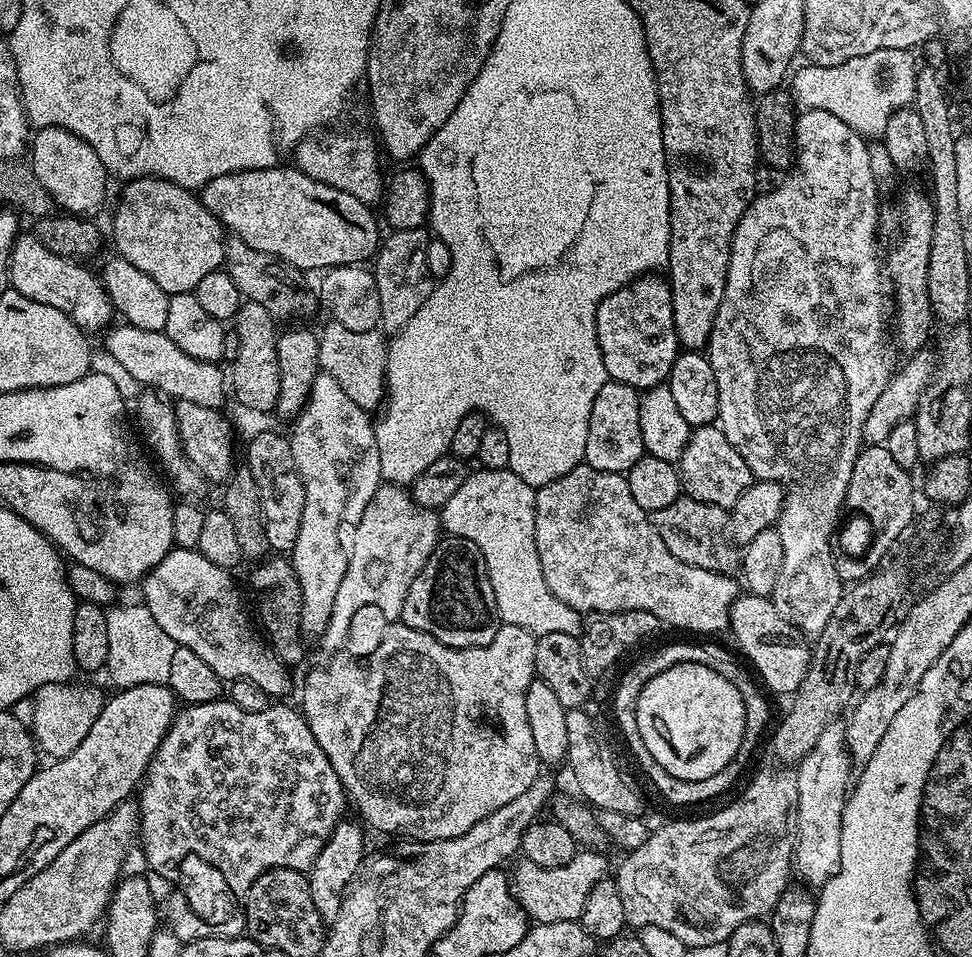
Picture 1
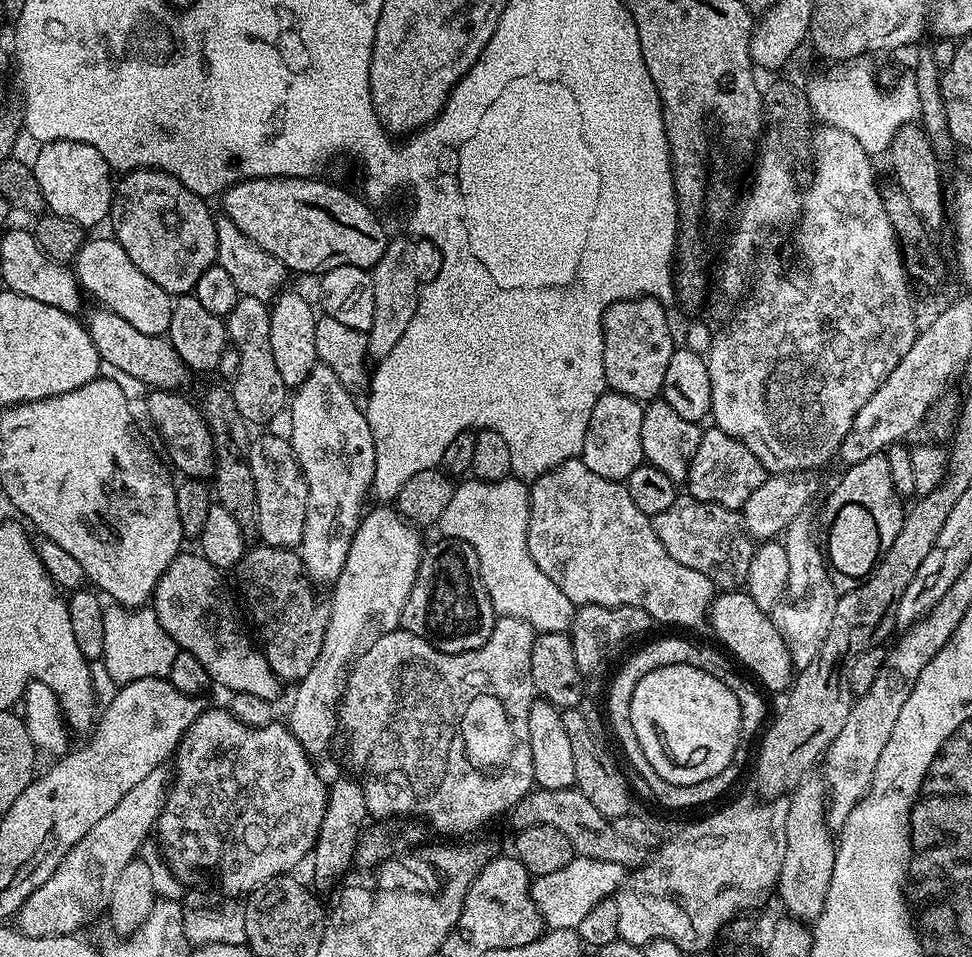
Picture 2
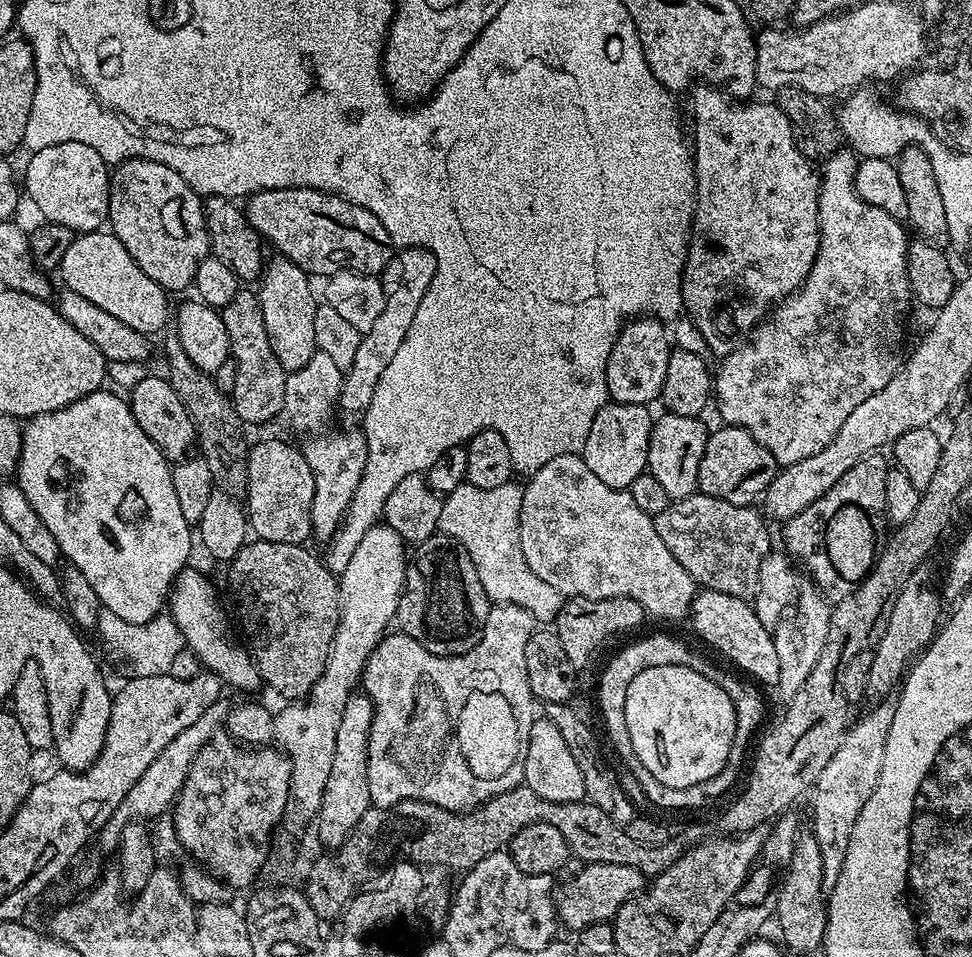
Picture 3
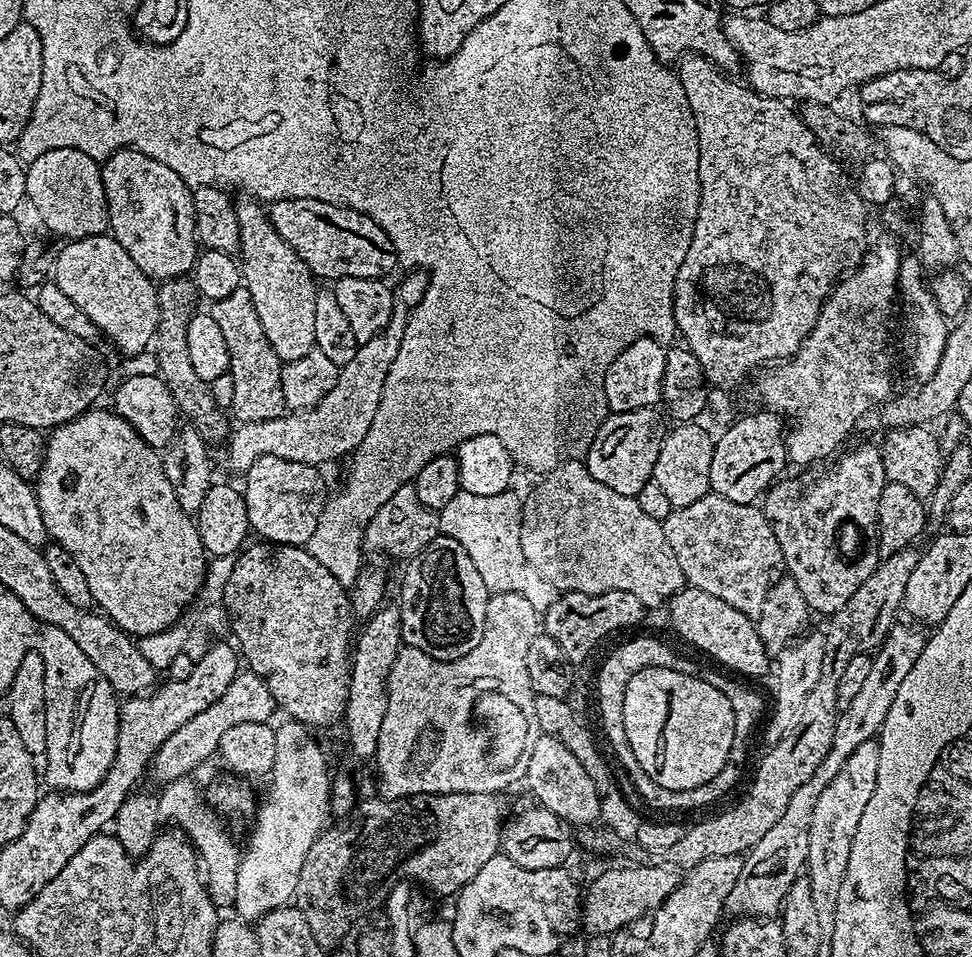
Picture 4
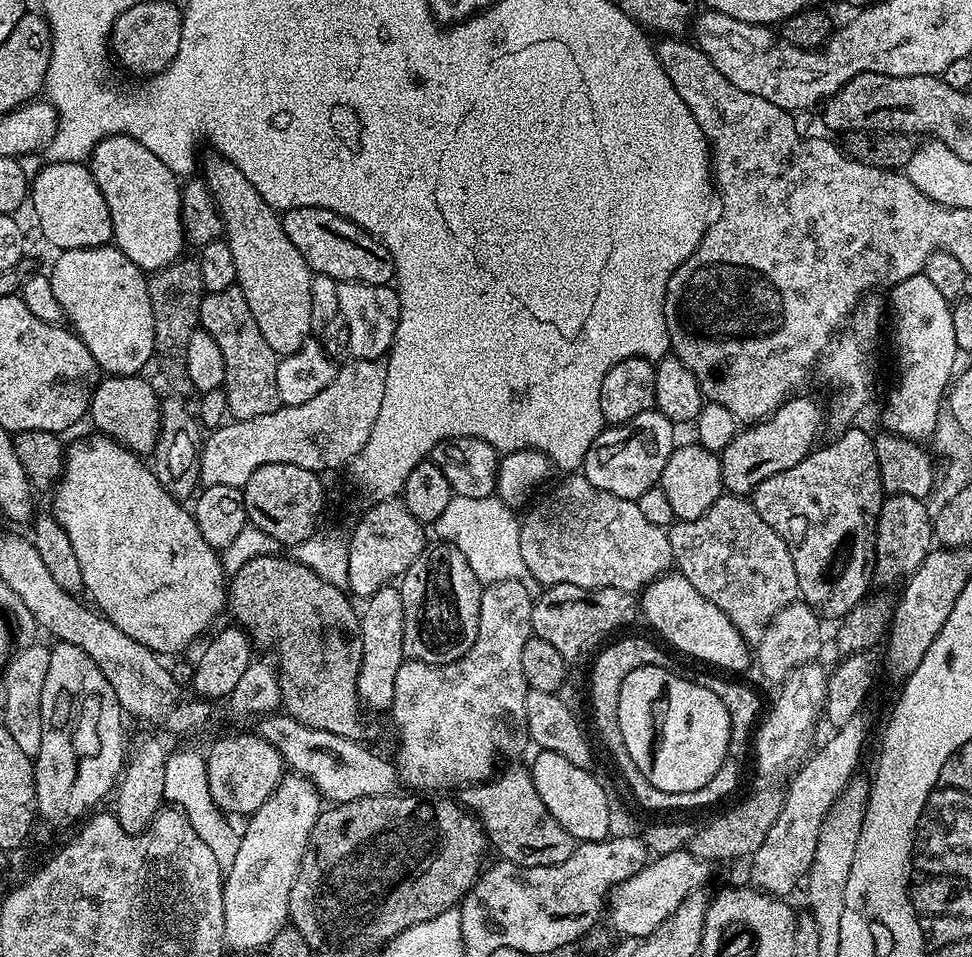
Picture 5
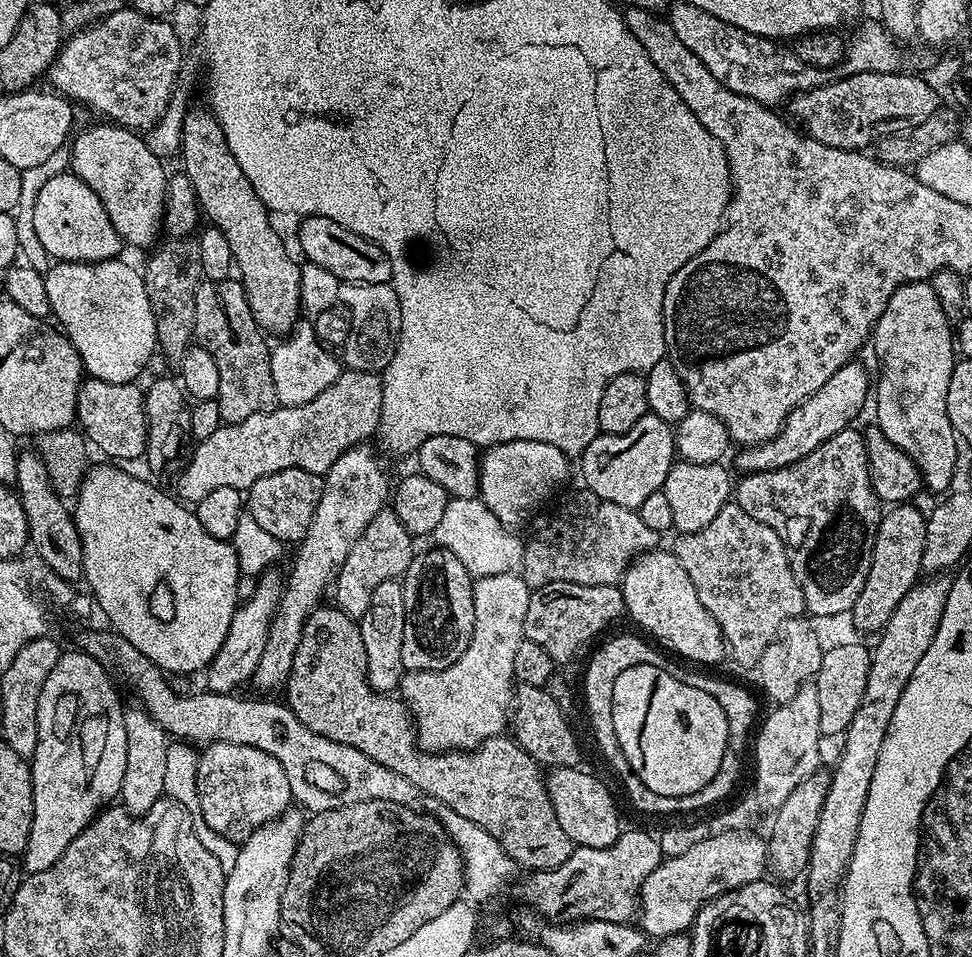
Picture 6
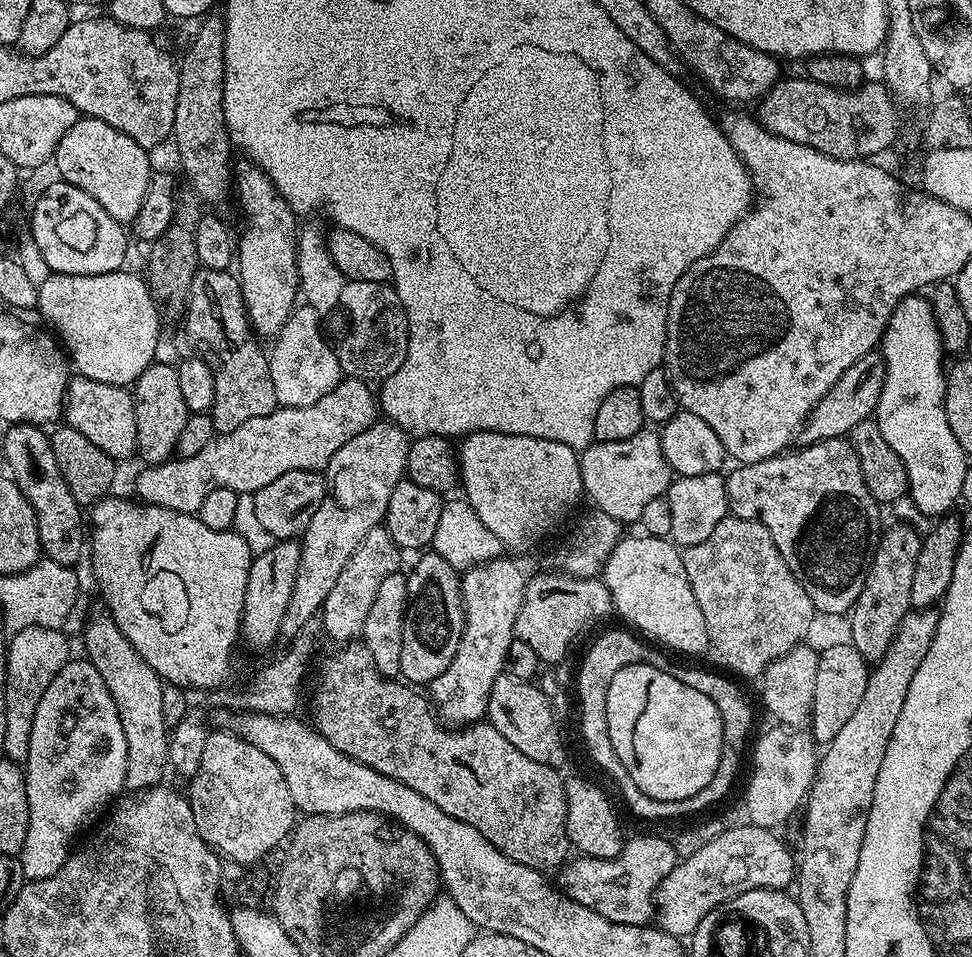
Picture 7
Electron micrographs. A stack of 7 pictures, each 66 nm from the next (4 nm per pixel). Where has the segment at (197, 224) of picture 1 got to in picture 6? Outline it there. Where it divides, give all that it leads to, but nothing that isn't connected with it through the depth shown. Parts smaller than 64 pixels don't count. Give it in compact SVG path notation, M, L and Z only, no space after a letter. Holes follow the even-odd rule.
M111 122L99 123L85 132L75 133L70 144L70 171L98 194L114 230L118 230L125 245L151 249L162 236L164 195L169 178L169 173L164 172L165 161L152 151L147 139L133 129Z

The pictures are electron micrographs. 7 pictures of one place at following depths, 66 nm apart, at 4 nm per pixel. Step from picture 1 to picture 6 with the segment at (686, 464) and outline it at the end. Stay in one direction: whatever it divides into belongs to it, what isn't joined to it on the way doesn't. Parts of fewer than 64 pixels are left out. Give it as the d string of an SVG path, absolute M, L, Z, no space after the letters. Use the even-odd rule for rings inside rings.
M849 362L841 366L821 388L814 390L810 398L803 400L786 418L782 430L774 438L761 444L750 444L739 449L740 457L736 464L741 473L769 472L790 466L810 450L818 450L826 438L834 438L844 428L853 423L852 419L864 408L864 403L870 400L870 380L868 372L857 362Z

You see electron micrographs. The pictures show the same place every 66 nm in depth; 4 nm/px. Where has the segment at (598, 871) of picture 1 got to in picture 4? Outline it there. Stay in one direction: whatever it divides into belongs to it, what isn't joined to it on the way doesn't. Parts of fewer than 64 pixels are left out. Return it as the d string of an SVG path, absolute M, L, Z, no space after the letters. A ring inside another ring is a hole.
M624 866L628 868L608 868L601 876L592 880L589 888L585 887L582 892L582 924L588 927L592 934L611 934L627 928L635 920L643 920L649 914L659 908L661 902L668 897L669 892L676 887L678 876L668 866Z

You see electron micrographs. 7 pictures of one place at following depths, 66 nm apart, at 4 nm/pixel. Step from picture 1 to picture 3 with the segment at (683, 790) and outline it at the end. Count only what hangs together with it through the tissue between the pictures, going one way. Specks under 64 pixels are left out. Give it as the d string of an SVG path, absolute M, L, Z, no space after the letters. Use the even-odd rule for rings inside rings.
M656 632L653 636L644 636L641 640L626 645L621 652L614 653L609 658L608 665L601 670L600 681L596 684L596 696L594 695L594 704L598 709L599 719L602 724L604 720L604 728L608 731L608 740L612 743L613 750L620 755L621 762L628 767L628 772L636 779L637 786L654 803L664 803L668 808L704 808L712 804L708 796L713 796L715 801L719 801L723 797L723 792L730 791L740 776L740 767L743 764L745 767L750 745L753 743L752 732L759 733L761 731L760 723L764 720L764 700L751 688L753 685L747 679L741 678L735 671L729 670L727 667L724 668L719 668L714 661L707 660L702 653L687 648L678 637L667 636L664 632ZM671 664L699 668L702 674L706 674L706 678L710 678L710 682L718 682L718 686L722 686L722 690L726 690L726 694L730 694L730 702L734 702L736 729L728 761L726 766L722 766L722 770L718 774L714 774L714 778L710 778L706 782L698 782L700 788L686 786L685 788L666 790L664 785L658 782L658 778L654 778L650 774L650 770L646 770L646 766L642 766L642 762L638 762L638 754L634 754L634 746L630 746L630 730L626 730L624 711L626 710L626 690L630 686L630 682L634 682L634 678L638 678L638 674L642 674L642 670L650 670L650 666L670 666ZM727 670L733 673L727 672ZM748 743L750 743L749 748ZM744 755L746 755L745 760Z

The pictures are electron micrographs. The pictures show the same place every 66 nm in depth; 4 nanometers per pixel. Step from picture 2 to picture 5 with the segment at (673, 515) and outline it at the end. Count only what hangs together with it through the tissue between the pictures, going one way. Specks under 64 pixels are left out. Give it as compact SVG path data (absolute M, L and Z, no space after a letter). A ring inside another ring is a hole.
M721 494L706 514L693 520L676 520L667 533L675 567L687 578L690 586L702 594L702 598L710 598L718 610L725 612L736 623L749 642L759 642L776 611L800 596L798 574L794 570L794 558L788 543L773 528L766 526L766 522L762 522L751 499Z

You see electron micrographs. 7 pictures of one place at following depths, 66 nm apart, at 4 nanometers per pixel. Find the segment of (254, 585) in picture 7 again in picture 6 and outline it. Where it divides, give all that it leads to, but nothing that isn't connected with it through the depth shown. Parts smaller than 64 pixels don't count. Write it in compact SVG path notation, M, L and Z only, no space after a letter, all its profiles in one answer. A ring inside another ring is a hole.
M267 570L256 576L254 583L256 589L249 596L247 593L246 599L237 607L230 630L226 630L226 642L222 642L218 654L214 654L212 663L206 669L207 691L235 693L239 689L236 687L244 683L247 685L254 670L258 670L258 661L262 659L262 650L266 650L266 638L280 605L280 593L286 580L276 570Z

